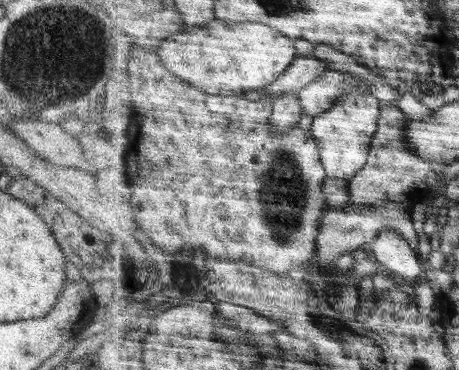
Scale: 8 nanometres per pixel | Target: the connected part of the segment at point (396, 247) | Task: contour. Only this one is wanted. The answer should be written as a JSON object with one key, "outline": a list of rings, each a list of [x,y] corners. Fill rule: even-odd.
{"outline":[[[396,230],[383,231],[372,244],[377,260],[398,273],[408,281],[418,281],[423,278],[424,267],[420,255],[403,239]]]}

